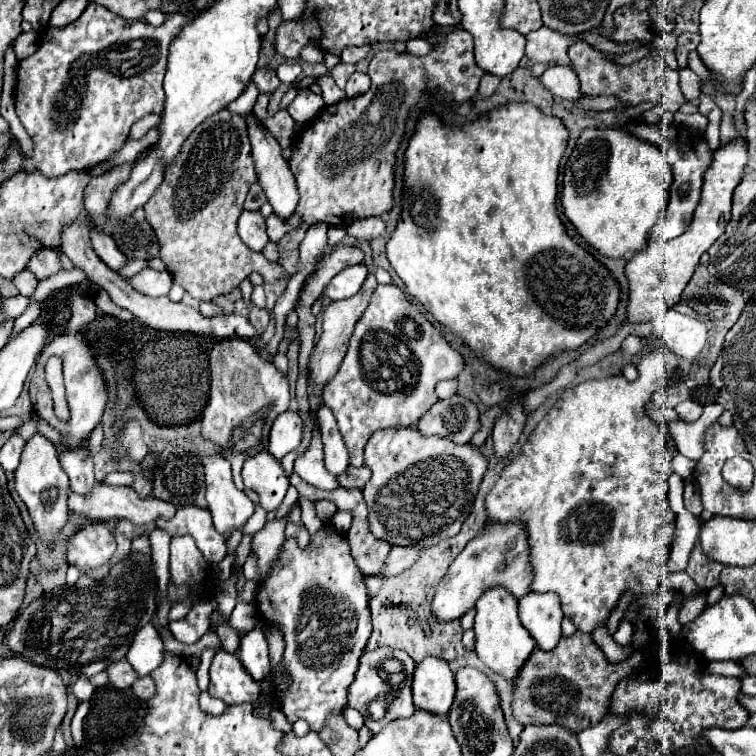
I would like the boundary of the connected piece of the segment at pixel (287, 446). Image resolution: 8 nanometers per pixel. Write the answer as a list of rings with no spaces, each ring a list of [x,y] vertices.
[[[294,410],[282,412],[272,424],[268,452],[274,458],[282,460],[282,456],[296,450],[300,446],[300,442],[302,442],[302,418],[300,418],[300,414]]]

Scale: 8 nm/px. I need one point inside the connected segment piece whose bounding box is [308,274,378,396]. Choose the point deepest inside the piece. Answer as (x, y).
(339, 318)

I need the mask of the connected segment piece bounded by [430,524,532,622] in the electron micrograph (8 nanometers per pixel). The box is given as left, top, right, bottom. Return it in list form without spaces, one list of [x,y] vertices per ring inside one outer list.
[[[492,524],[484,528],[480,536],[470,540],[470,544],[458,554],[450,564],[446,576],[440,580],[436,596],[432,600],[430,612],[440,622],[452,622],[464,616],[476,606],[476,600],[490,588],[502,586],[516,598],[522,598],[530,590],[532,568],[528,564],[528,542],[526,530],[520,524]]]

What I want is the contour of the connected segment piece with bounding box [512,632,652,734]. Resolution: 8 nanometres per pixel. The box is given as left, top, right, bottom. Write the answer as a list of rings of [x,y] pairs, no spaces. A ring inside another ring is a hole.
[[[576,632],[570,638],[560,638],[560,644],[550,652],[534,650],[514,686],[514,716],[524,726],[558,724],[574,734],[592,728],[608,712],[610,696],[616,684],[628,678],[632,672],[640,670],[644,660],[650,658],[650,652],[652,650],[638,650],[632,652],[626,660],[612,664],[604,656],[602,648],[594,642],[592,634],[584,632]]]

